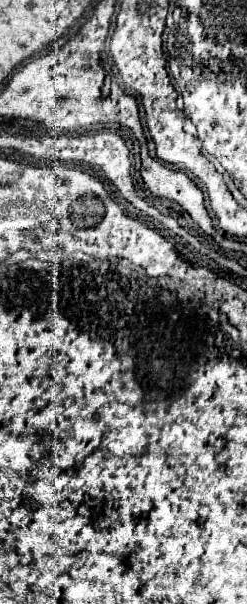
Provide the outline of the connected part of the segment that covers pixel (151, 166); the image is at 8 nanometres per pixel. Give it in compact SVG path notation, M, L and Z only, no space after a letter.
M137 122L137 132L135 132L135 136L137 136L139 144L141 144L141 176L143 176L145 188L149 188L155 196L163 196L163 198L169 198L169 200L181 204L181 206L189 212L189 216L199 224L201 230L205 230L209 236L213 236L221 246L225 246L225 244L231 246L231 240L227 240L225 236L221 236L221 234L213 228L213 222L211 222L211 218L209 218L209 214L207 214L207 210L205 210L205 204L203 204L203 192L193 184L193 180L191 180L185 172L175 170L175 168L169 168L169 166L165 166L163 162L159 162L157 158L149 158L149 154L147 154L147 140L145 140L145 134L143 134L143 130L141 130L141 122Z

